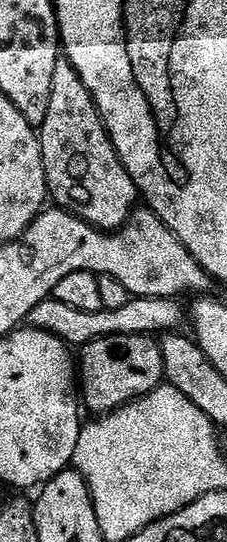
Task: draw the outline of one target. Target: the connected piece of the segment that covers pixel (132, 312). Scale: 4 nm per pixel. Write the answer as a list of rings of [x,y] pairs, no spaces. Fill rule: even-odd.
[[[48,297],[36,308],[32,308],[28,319],[29,325],[44,332],[51,333],[70,348],[84,348],[89,342],[97,338],[107,338],[113,334],[120,336],[132,336],[144,334],[157,335],[159,332],[174,332],[184,322],[184,306],[178,298],[136,298],[131,297],[128,304],[111,310],[100,309],[95,314],[92,312],[80,312],[80,308],[72,308],[69,304],[60,304],[60,300]],[[158,330],[158,331],[157,331]]]

